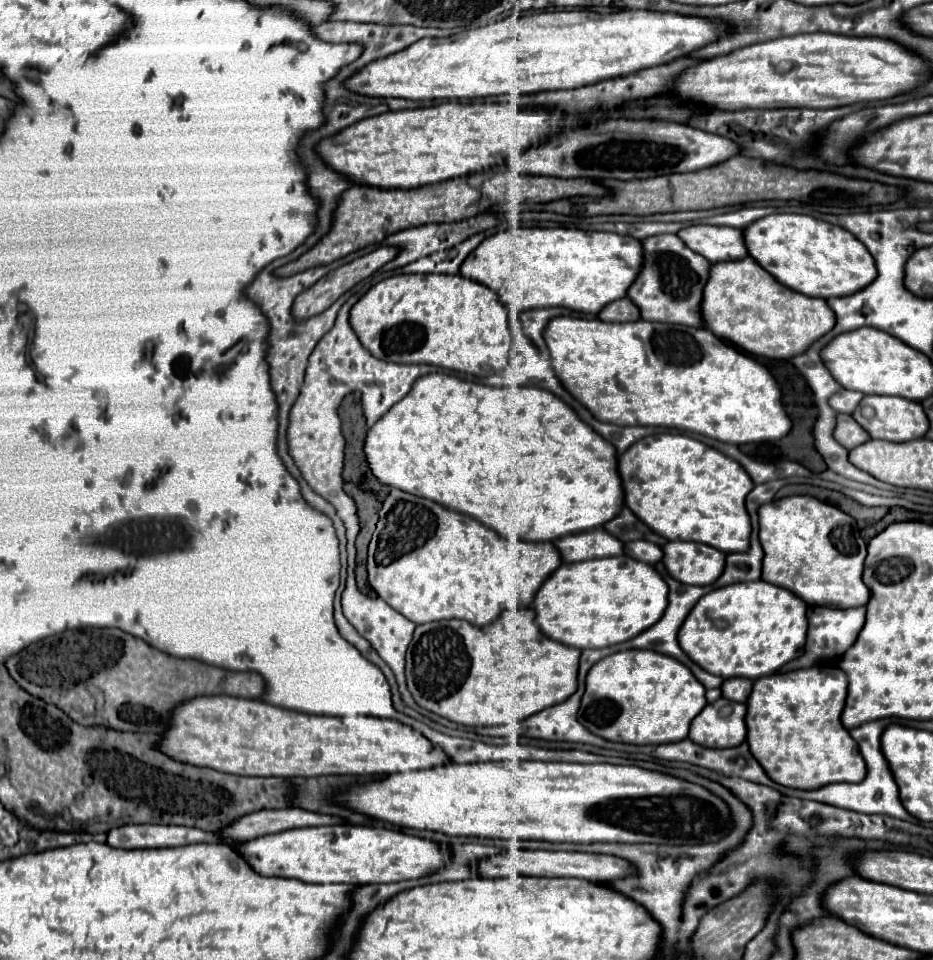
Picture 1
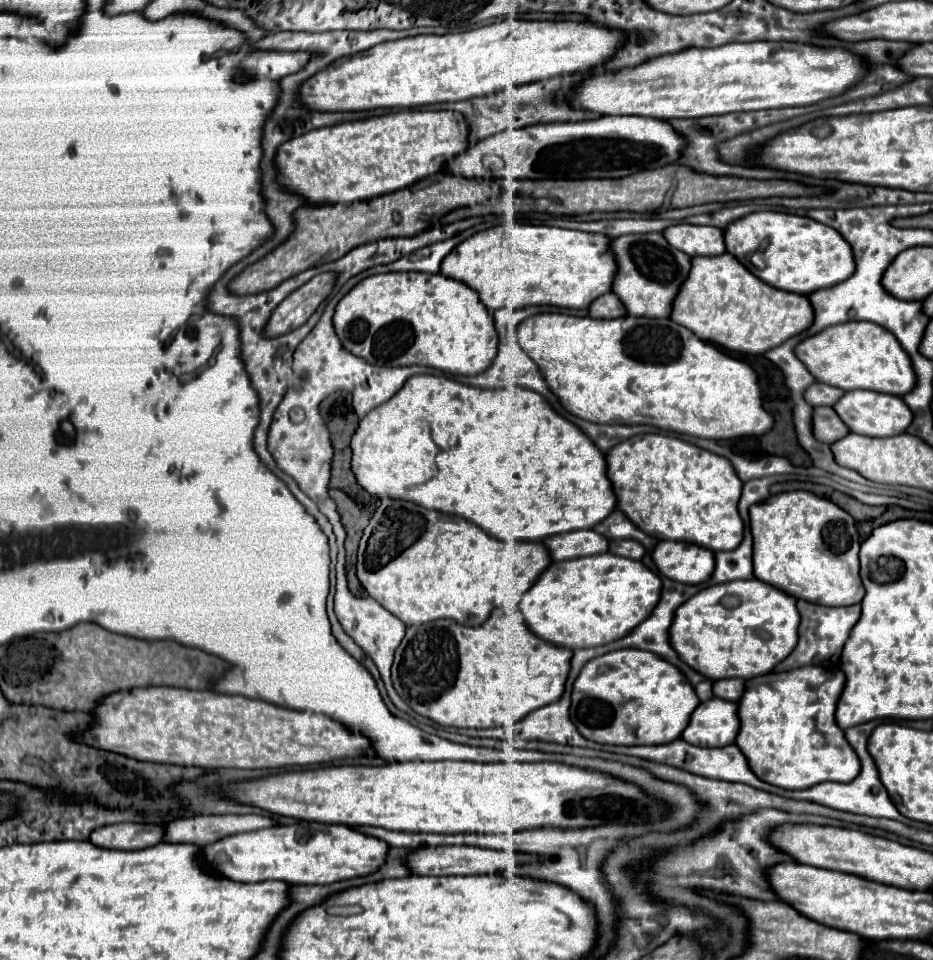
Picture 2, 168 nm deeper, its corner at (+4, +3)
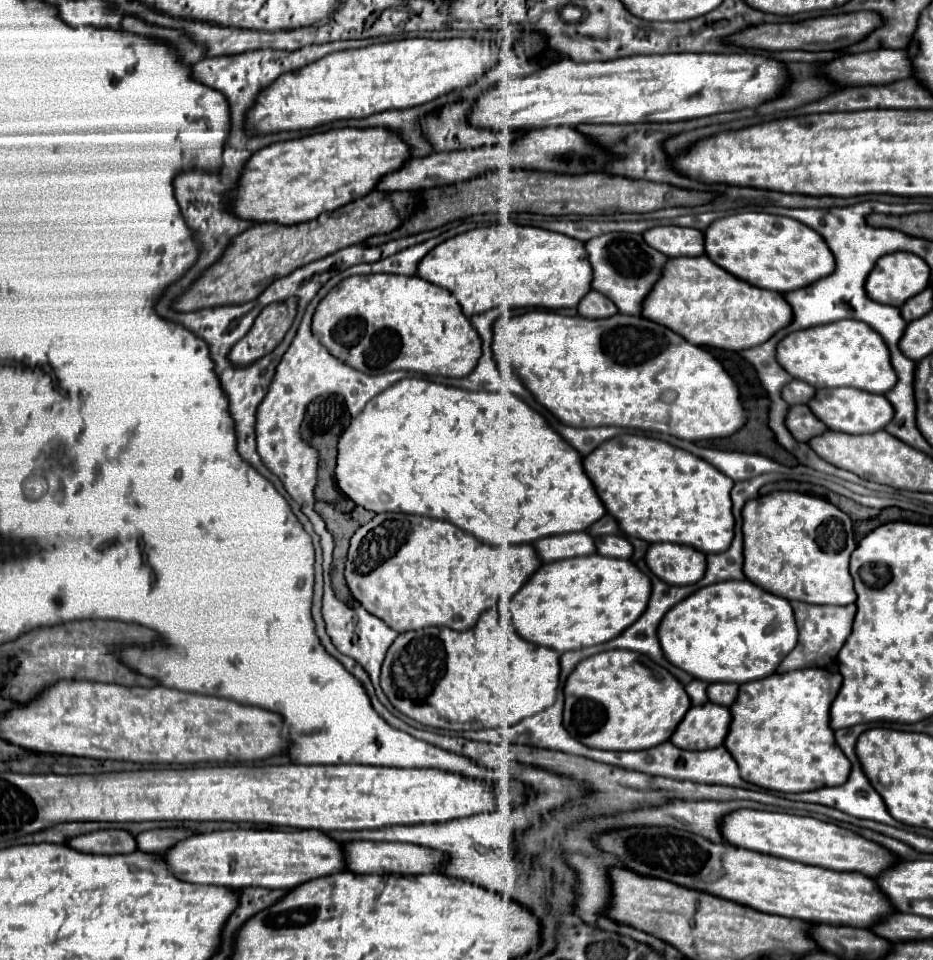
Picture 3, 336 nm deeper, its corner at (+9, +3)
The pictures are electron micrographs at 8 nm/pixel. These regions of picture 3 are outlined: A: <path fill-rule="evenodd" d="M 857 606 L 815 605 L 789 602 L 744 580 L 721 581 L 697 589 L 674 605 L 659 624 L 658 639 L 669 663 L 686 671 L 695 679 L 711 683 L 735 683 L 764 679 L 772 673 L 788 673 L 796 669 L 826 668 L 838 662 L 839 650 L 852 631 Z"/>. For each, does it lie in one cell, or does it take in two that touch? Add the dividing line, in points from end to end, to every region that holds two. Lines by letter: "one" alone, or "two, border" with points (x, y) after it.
A: two, border (790, 602), (797, 629), (797, 640), (776, 666), (776, 671)

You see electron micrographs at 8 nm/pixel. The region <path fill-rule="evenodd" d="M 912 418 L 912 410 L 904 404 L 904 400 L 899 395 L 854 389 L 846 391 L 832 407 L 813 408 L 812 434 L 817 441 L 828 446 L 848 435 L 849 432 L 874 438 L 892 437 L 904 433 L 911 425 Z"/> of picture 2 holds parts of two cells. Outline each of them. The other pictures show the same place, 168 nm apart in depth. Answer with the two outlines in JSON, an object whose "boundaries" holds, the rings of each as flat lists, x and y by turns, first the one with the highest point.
{"boundaries":[[[854,389,846,391,832,406,850,433,867,437,883,438,900,435,912,423,912,410,904,404,899,395,889,393]],[[819,406,813,408,812,434,817,441,830,446,831,443,838,441,848,433,848,427,844,425,832,407]]]}

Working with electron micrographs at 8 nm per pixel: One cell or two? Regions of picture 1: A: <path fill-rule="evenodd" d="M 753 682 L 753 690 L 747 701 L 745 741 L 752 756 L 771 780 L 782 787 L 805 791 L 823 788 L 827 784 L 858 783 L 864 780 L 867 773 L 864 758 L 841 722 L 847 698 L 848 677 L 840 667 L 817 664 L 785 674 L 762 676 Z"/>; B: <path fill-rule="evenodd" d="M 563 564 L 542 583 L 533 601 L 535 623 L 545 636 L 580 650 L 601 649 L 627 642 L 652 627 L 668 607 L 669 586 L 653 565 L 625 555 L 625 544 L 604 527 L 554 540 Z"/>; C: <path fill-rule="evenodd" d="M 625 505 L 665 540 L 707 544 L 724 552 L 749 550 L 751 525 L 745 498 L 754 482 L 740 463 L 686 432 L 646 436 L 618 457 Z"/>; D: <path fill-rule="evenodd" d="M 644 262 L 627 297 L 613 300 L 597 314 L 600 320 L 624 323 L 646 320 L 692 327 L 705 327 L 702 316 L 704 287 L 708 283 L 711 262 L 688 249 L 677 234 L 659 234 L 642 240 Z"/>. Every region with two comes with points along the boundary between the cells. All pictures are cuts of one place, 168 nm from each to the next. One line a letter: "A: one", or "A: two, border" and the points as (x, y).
A: one
B: two, border (623, 554), (593, 558), (563, 563)
C: one
D: two, border (627, 296), (638, 308), (641, 318)

